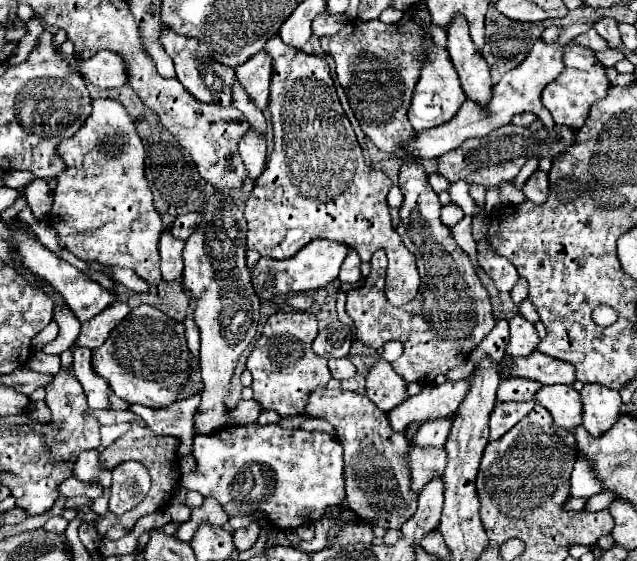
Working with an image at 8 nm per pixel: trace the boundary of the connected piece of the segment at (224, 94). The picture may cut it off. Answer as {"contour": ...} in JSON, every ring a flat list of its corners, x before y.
{"contour":[[165,26,161,28,161,44,175,64,177,80,185,86,185,90,189,94,193,94,197,100,203,100,203,102,217,102,221,106,231,104,231,84,233,84,233,78,235,78,233,68,219,64,211,56,199,56,199,52,197,52,199,42,197,40,187,38,187,36,179,36,177,32,171,32,171,28,165,28]]}

